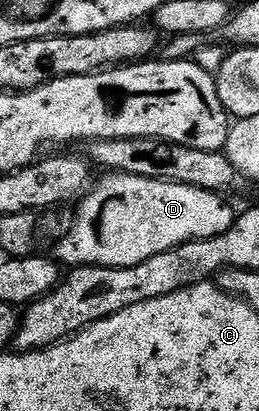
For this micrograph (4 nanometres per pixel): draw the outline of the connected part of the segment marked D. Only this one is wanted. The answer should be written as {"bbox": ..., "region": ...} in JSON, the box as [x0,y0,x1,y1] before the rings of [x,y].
{"bbox":[54,172,237,269],"region":[[[124,172],[103,174],[100,180],[98,177],[92,183],[87,195],[74,205],[75,217],[71,220],[71,229],[56,242],[54,259],[68,269],[137,266],[145,262],[145,258],[153,258],[153,254],[165,254],[165,250],[173,250],[190,240],[204,240],[228,232],[233,226],[237,212],[223,199],[220,193],[197,186],[161,182]]]}

